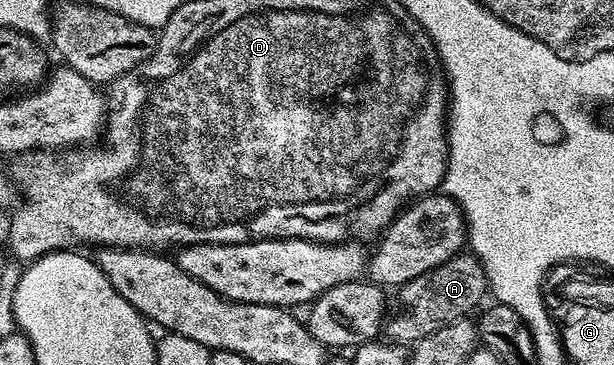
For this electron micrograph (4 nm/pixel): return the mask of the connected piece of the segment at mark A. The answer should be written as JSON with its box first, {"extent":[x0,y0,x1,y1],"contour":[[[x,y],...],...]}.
{"extent":[383,253,488,345],"contour":[[[471,253],[458,254],[399,288],[398,311],[385,320],[383,334],[389,342],[412,345],[448,323],[463,320],[470,311],[475,312],[488,290],[486,273],[477,257]]]}

